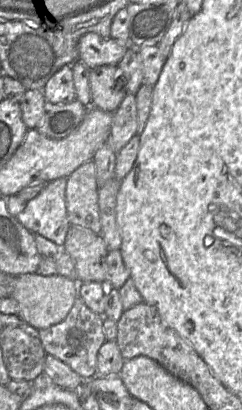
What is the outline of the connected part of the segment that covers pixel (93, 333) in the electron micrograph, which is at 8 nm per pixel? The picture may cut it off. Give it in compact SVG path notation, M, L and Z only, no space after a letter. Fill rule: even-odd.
M78 295L64 320L39 330L39 336L46 354L50 354L68 364L84 380L97 376L98 352L106 341L103 320L104 316L93 312Z

